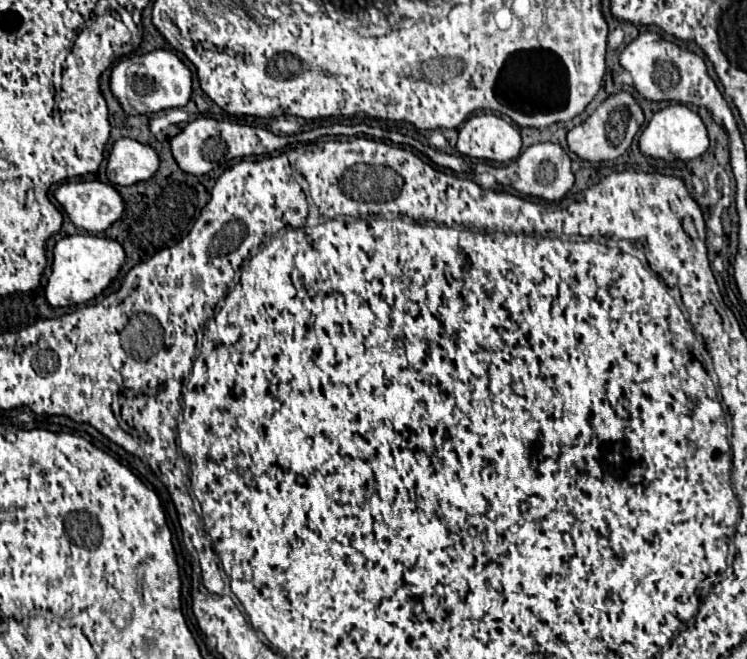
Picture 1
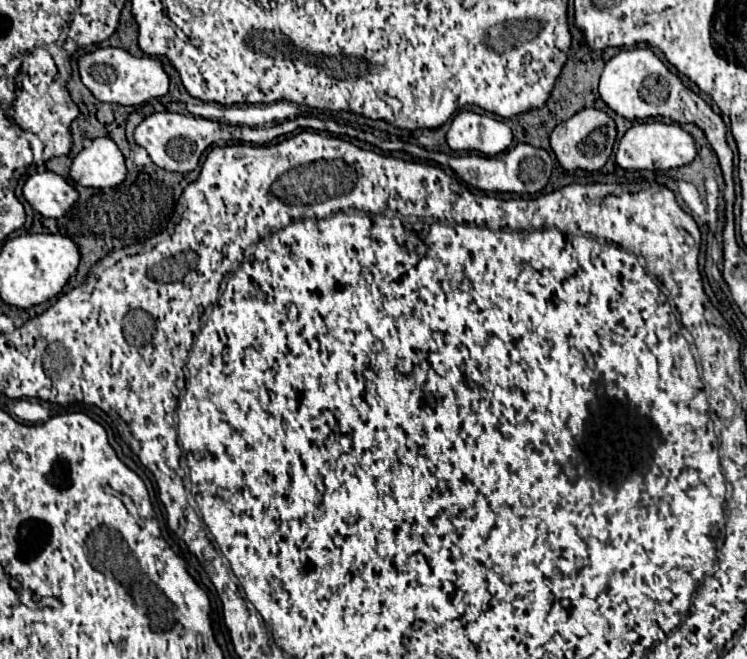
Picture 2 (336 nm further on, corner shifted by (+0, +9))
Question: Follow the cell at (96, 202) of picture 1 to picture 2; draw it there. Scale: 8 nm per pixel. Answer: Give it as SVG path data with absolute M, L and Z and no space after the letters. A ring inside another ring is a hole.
M43 172L25 182L23 198L45 218L63 218L77 202L79 192L63 176Z

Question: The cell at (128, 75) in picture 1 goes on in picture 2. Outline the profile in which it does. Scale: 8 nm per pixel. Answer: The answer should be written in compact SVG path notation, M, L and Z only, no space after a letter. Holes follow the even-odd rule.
M97 48L79 60L79 72L83 84L101 102L115 102L121 106L141 106L151 98L161 98L169 92L169 74L163 62L153 56L133 56L123 48Z

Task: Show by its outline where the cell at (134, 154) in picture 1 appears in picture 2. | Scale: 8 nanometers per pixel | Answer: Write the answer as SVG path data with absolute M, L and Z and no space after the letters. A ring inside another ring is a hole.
M95 138L71 164L71 178L81 186L111 188L121 184L125 176L125 156L111 138Z

